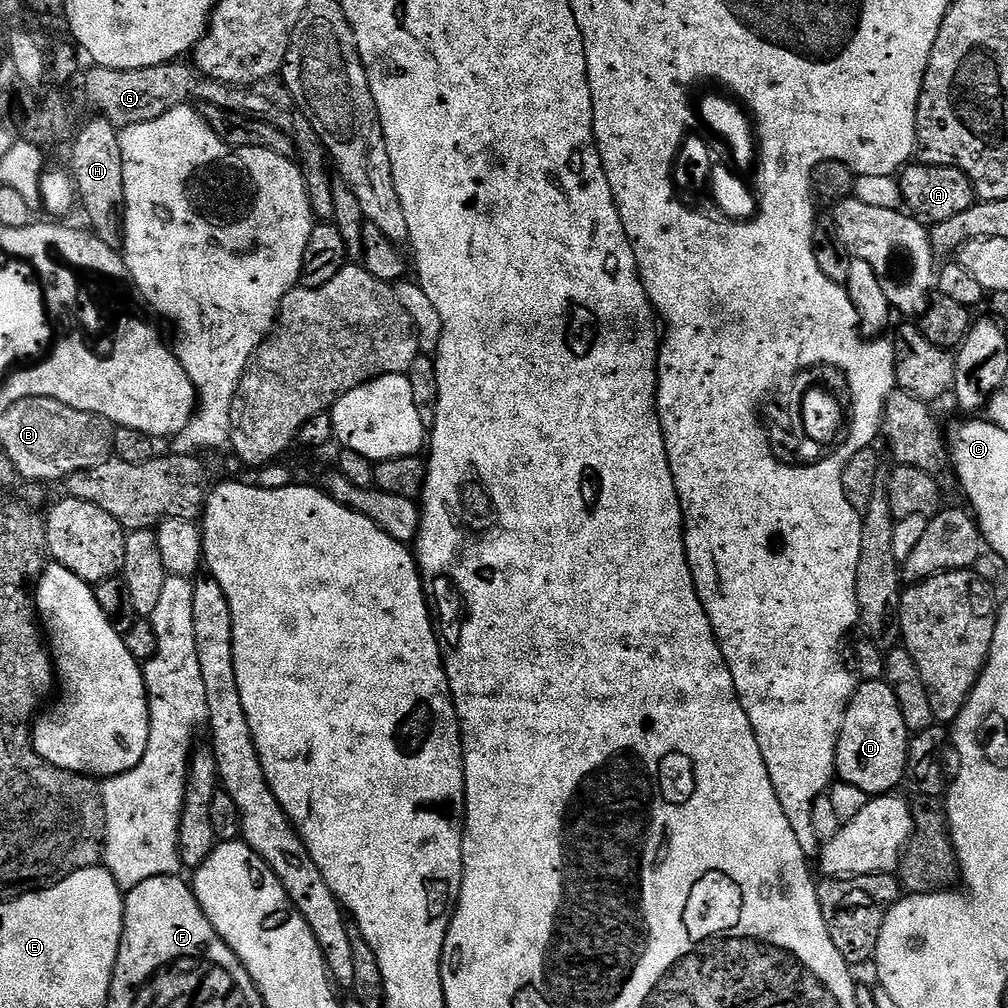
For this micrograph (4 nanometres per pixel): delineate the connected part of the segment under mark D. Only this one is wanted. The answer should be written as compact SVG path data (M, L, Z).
M883 679L857 683L856 692L850 698L842 722L840 737L836 740L836 776L850 786L858 786L869 798L887 796L897 791L896 787L906 780L906 758L910 733L906 722L902 722L902 710L894 690Z

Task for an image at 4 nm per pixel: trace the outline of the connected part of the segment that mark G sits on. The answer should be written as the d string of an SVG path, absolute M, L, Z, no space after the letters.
M188 62L160 64L156 68L142 70L110 70L92 66L84 76L84 92L88 95L89 102L100 111L97 113L116 125L117 129L162 118L162 114L166 114L171 108L187 105L192 99L196 99L200 104L213 104L227 112L253 116L256 120L282 130L282 134L286 134L286 138L292 140L292 147L298 156L300 152L298 163L300 173L304 176L313 217L320 222L331 221L334 214L334 181L333 173L330 171L330 157L325 152L324 143L318 138L314 126L310 126L306 114L294 102L283 79L259 80L251 86L220 84L217 80L198 75L191 63L184 63Z

